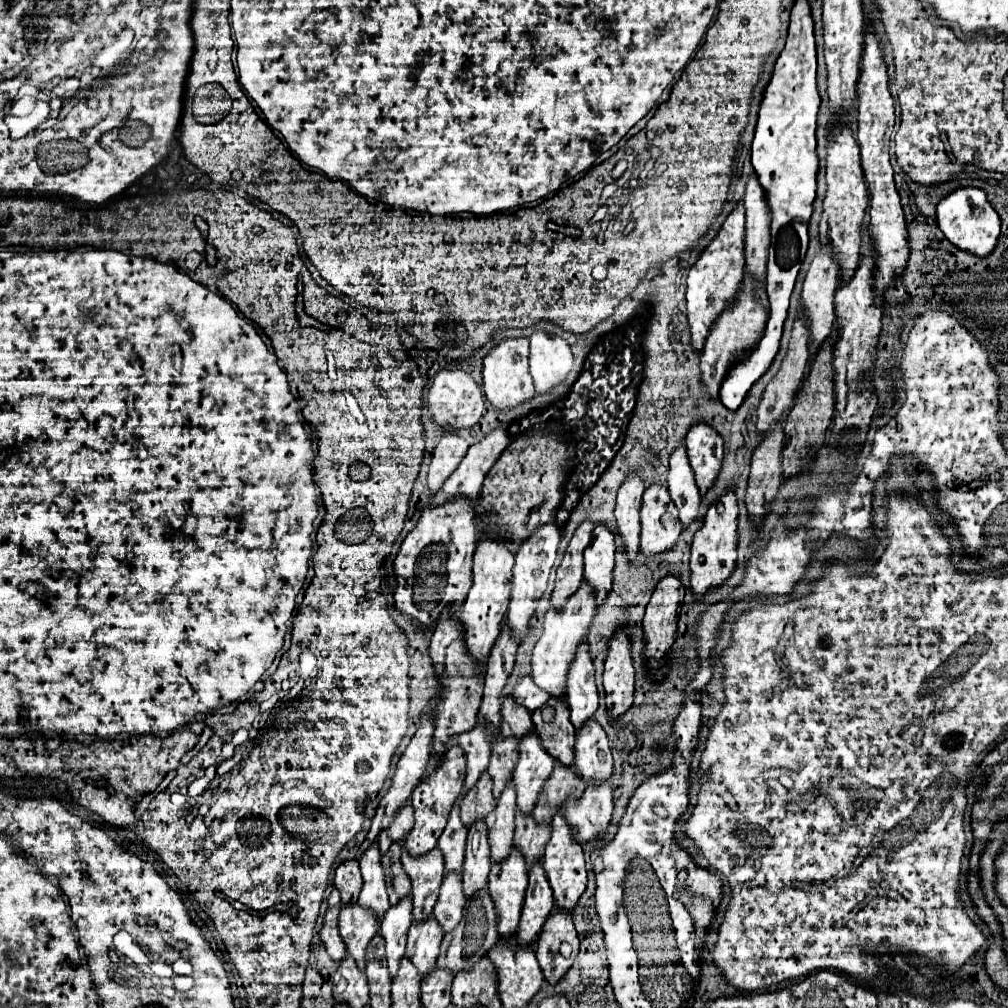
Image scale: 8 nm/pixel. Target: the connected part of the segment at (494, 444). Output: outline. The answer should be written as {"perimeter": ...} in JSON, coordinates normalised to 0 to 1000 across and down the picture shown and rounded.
{"perimeter":[[[501,422],[491,424],[485,428],[477,438],[469,439],[455,459],[455,463],[449,467],[449,471],[439,479],[438,487],[434,487],[430,499],[439,499],[447,493],[467,493],[471,495],[477,489],[477,479],[489,459],[493,457],[493,451],[507,439],[505,426]]]}

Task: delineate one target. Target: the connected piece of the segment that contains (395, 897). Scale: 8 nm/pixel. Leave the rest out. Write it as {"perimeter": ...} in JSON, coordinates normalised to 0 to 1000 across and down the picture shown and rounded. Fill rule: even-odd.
{"perimeter":[[[386,844],[378,850],[378,858],[382,864],[382,874],[384,874],[384,886],[388,898],[394,896],[398,890],[408,886],[408,874],[400,864],[400,858],[396,854],[396,848],[388,848]]]}

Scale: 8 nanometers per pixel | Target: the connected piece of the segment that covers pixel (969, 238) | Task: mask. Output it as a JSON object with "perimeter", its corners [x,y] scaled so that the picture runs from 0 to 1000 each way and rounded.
{"perimeter":[[[949,186],[941,193],[938,193],[930,201],[930,221],[938,235],[951,247],[961,249],[965,253],[981,253],[989,241],[991,235],[991,223],[993,217],[989,209],[983,205],[979,191],[971,186]]]}

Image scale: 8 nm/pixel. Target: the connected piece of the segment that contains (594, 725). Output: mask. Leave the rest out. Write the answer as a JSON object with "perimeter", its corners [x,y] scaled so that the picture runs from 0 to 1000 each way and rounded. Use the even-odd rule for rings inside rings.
{"perimeter":[[[582,713],[570,729],[570,765],[584,777],[588,773],[602,773],[608,763],[606,741],[598,721],[590,713]]]}

